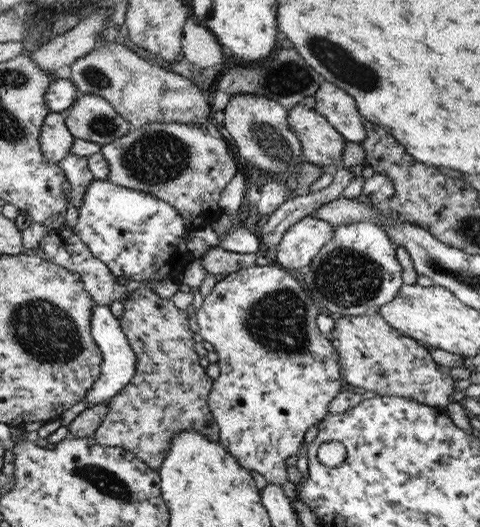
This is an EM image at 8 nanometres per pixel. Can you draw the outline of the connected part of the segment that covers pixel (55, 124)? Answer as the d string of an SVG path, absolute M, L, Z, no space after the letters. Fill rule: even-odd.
M67 110L60 113L48 112L39 135L43 159L47 163L60 163L70 154L75 137L65 124Z

